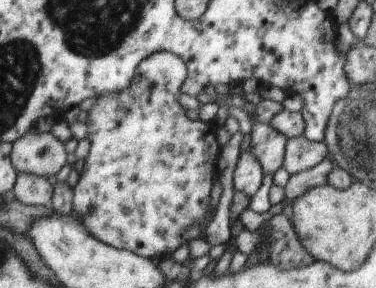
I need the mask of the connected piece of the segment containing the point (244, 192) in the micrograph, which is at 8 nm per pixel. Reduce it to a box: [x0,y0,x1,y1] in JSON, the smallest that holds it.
[233,149,262,203]

